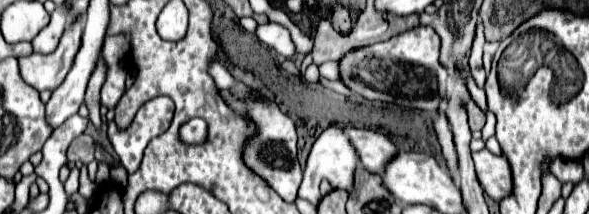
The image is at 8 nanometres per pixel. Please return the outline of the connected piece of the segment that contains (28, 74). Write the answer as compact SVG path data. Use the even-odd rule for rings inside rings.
M82 19L74 21L72 27L68 27L64 31L56 51L52 51L48 55L32 53L32 55L20 57L18 67L20 67L22 79L38 91L46 91L46 89L54 91L64 81L64 77L68 75L68 71L74 63L74 57L80 49L82 27L84 27Z

